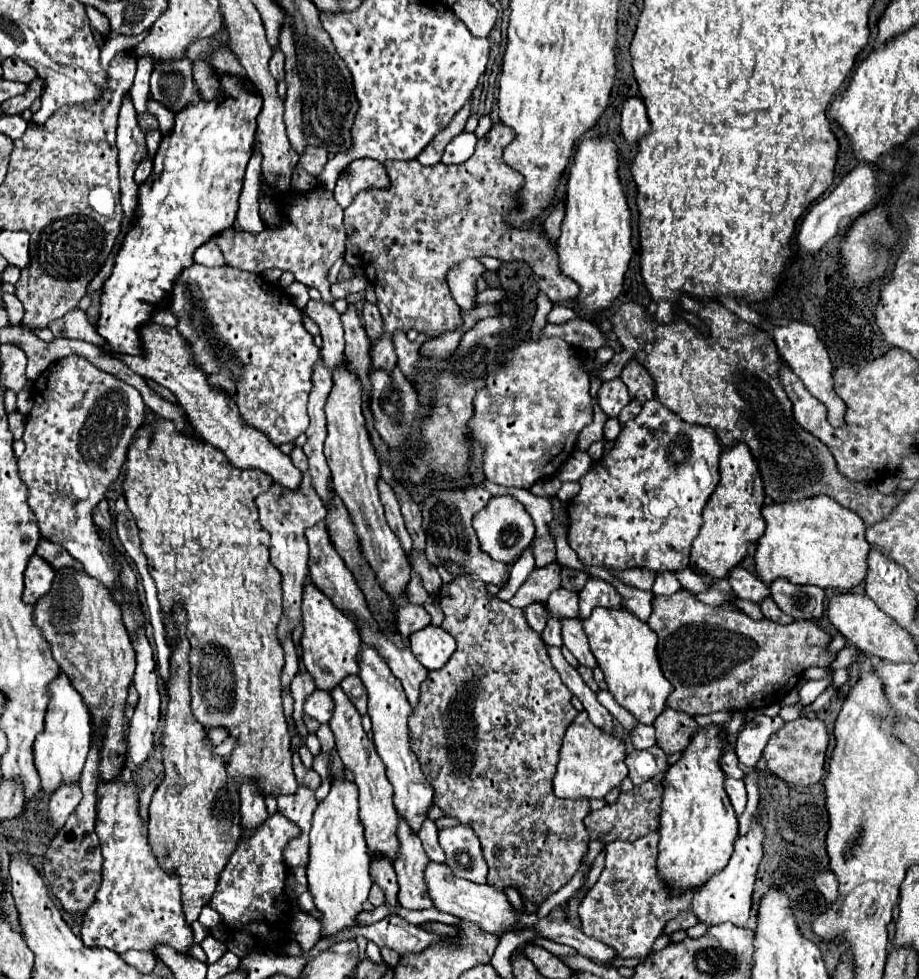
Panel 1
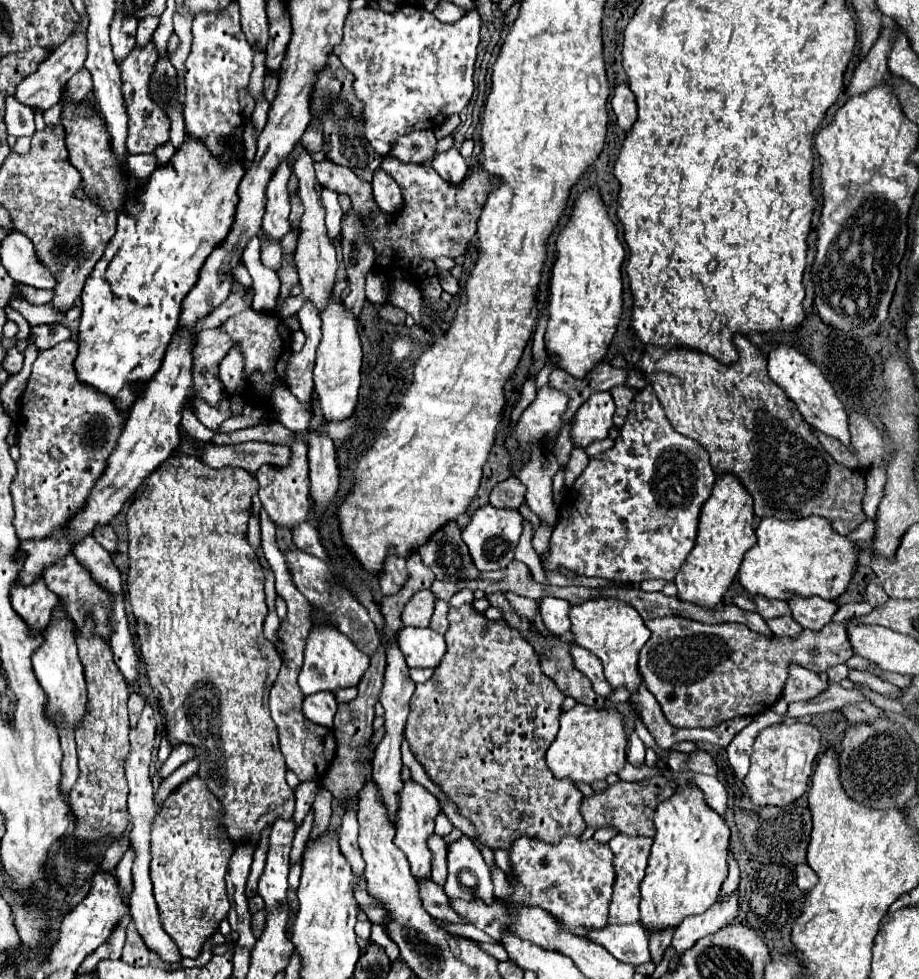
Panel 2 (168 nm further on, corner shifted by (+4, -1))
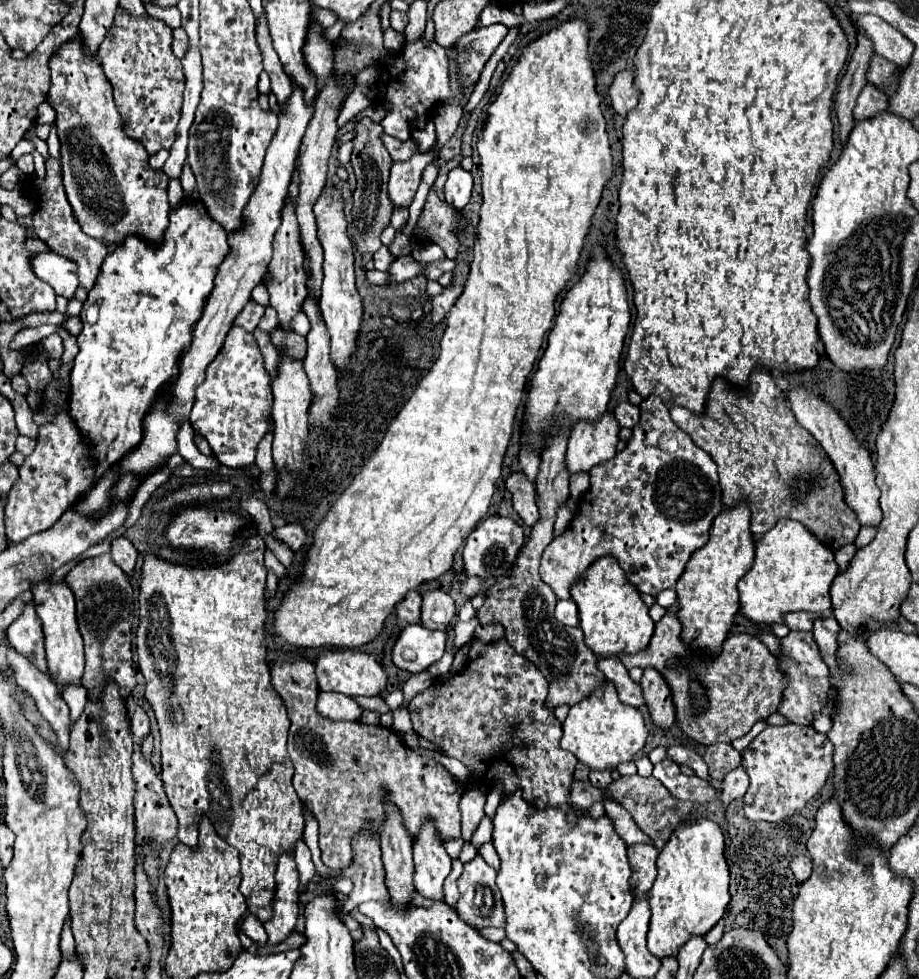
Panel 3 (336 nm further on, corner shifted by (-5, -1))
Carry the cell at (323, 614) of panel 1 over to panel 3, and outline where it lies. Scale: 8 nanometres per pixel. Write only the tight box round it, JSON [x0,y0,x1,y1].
[316,649,388,697]

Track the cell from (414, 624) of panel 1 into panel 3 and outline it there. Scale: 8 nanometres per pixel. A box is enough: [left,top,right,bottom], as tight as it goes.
[422,589,456,631]

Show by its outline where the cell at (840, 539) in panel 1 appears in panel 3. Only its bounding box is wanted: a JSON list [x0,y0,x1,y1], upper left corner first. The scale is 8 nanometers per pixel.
[738,519,838,627]

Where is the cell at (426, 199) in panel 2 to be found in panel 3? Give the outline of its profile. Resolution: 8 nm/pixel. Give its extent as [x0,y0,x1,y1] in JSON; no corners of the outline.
[418,191,460,259]

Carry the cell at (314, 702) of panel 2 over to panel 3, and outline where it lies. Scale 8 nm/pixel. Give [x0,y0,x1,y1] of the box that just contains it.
[318,693,362,721]

